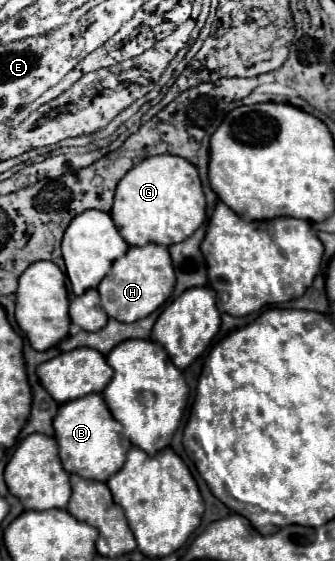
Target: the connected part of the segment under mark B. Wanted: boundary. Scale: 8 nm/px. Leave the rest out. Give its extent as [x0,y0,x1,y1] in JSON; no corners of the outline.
[54,393,132,481]

